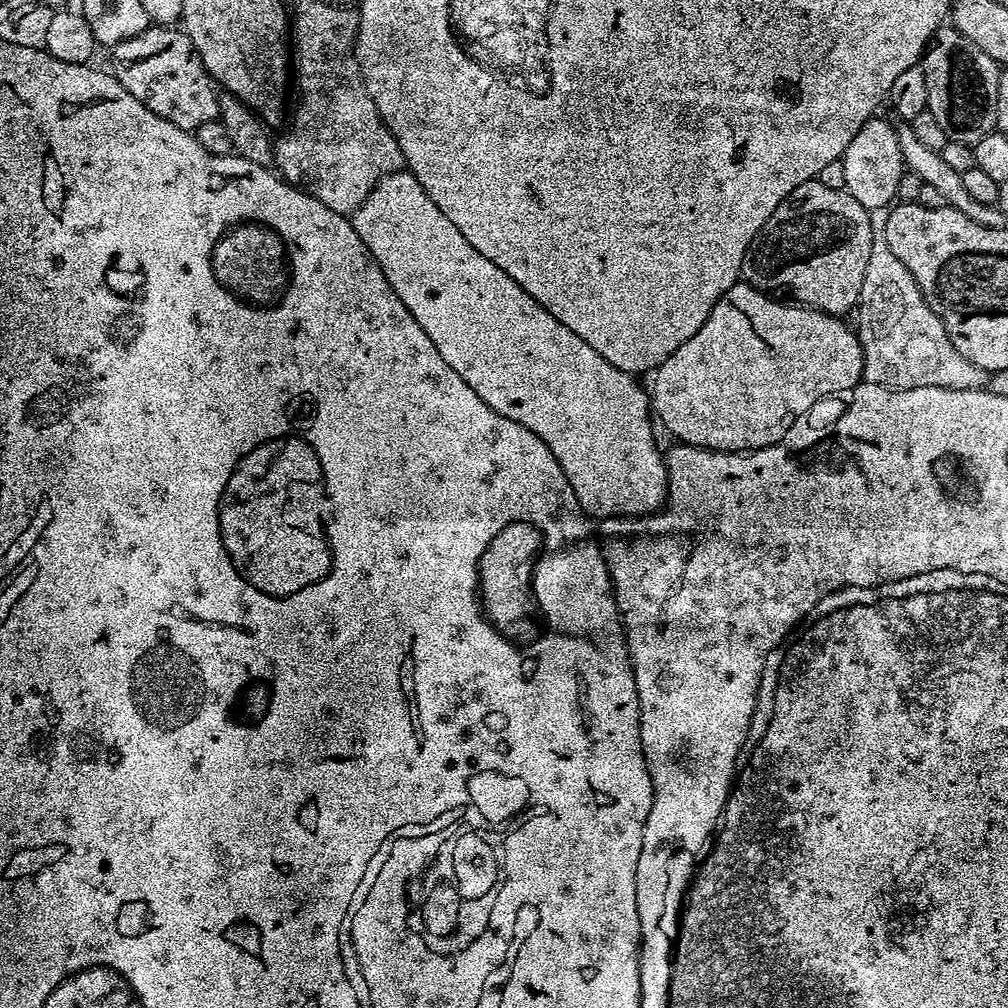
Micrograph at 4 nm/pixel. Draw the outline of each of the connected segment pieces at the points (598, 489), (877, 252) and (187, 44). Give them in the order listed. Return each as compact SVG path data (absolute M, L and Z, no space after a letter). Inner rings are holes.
M401 170L383 176L374 186L374 190L370 190L366 202L362 202L362 206L358 206L355 212L351 213L350 219L358 238L362 238L362 242L378 262L382 274L386 274L386 282L390 282L394 294L398 294L398 298L402 298L406 310L410 310L410 314L414 314L414 320L418 322L418 326L422 326L422 330L426 330L426 334L430 338L430 342L434 342L438 354L442 354L442 358L446 358L446 362L450 362L450 367L458 370L462 382L466 382L466 386L470 386L470 390L474 390L474 394L478 394L478 398L482 398L482 402L486 402L486 406L490 406L490 410L502 414L502 418L510 418L510 422L518 422L518 426L526 426L526 430L530 430L530 434L538 434L538 438L542 438L542 442L546 442L546 446L550 446L550 454L554 454L554 458L558 458L558 466L562 466L562 470L570 482L573 501L580 505L585 516L589 518L595 518L595 516L600 516L599 518L639 518L665 507L668 498L668 466L662 455L662 448L660 452L659 446L656 445L656 436L652 433L654 416L650 411L649 393L646 391L645 385L643 388L636 381L639 379L633 373L618 370L618 366L614 366L614 362L606 362L606 358L602 358L602 354L598 354L598 350L594 350L594 346L590 346L590 342L582 342L582 338L578 338L578 334L574 334L574 330L570 330L570 326L562 326L562 322L558 322L558 318L554 318L554 314L550 314L550 310L546 310L538 301L530 298L530 294L526 294L526 290L522 290L522 286L518 286L518 282L514 282L514 278L510 278L510 274L506 274L506 270L498 270L498 266L494 266L494 262L490 262L490 258L478 254L478 250L474 250L474 246L470 246L470 242L466 242L466 238L462 238L462 230L458 230L458 226L454 226L454 222L450 222L450 218L446 218L446 214L442 214L442 210L438 210L438 206L430 198L430 194L426 194L426 190L422 190L418 178L414 178L412 172Z
M890 206L869 209L871 250L865 281L862 282L862 294L856 307L856 333L864 358L863 381L896 389L938 386L978 392L982 387L989 387L991 373L959 354L941 319L926 302L913 275L906 269L905 263L895 257L894 250L887 243L889 210Z
M150 26L134 38L117 44L110 56L116 59L116 81L142 106L154 110L158 118L174 122L182 130L195 133L202 122L220 119L220 92L188 35L176 26Z

